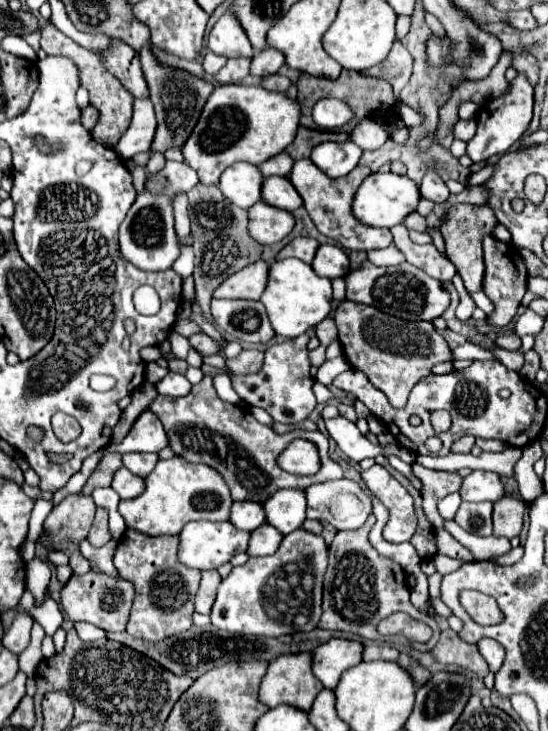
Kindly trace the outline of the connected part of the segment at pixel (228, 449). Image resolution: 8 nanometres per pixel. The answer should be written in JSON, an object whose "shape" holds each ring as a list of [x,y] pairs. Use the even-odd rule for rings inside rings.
{"shape":[[[203,376],[203,380],[199,384],[195,384],[193,390],[183,398],[157,396],[149,408],[163,422],[167,438],[169,438],[169,446],[173,448],[173,452],[177,456],[185,458],[187,462],[213,466],[213,470],[217,470],[225,478],[233,500],[253,500],[253,502],[263,504],[271,494],[275,494],[277,490],[283,490],[283,488],[305,490],[307,486],[317,484],[317,482],[329,482],[329,480],[343,478],[341,466],[329,458],[327,436],[317,434],[317,432],[305,432],[305,430],[293,430],[283,436],[275,434],[269,426],[259,424],[247,408],[221,400],[215,392],[213,376]],[[295,438],[309,440],[317,446],[317,450],[321,454],[319,474],[315,474],[315,476],[287,474],[277,464],[279,454]]]}

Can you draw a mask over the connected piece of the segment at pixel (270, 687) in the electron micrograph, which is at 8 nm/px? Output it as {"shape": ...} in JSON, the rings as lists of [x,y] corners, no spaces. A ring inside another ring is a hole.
{"shape":[[[311,652],[285,654],[285,656],[275,658],[269,664],[269,670],[267,670],[267,674],[261,682],[261,688],[259,688],[259,702],[263,702],[269,708],[279,706],[279,704],[289,704],[303,712],[309,712],[315,696],[321,690],[323,690],[323,684],[311,674]]]}

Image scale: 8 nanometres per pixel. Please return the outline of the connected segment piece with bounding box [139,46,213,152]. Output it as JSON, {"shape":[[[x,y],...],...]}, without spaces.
{"shape":[[[145,46],[141,52],[141,64],[143,64],[143,74],[149,86],[149,98],[155,106],[155,116],[157,116],[157,130],[155,130],[155,138],[153,138],[153,148],[165,152],[169,146],[181,146],[187,136],[191,134],[203,104],[207,102],[207,96],[213,92],[213,86],[205,80],[193,78],[185,72],[179,70],[171,70],[171,68],[163,68],[155,62],[149,46]]]}

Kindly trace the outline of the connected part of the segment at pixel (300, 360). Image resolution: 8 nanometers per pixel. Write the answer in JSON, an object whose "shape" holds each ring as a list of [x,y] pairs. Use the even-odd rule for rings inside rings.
{"shape":[[[315,328],[307,330],[307,334],[287,340],[283,344],[275,344],[265,350],[265,364],[257,374],[245,374],[233,378],[233,388],[241,396],[247,406],[259,406],[267,410],[275,422],[295,424],[305,420],[315,408],[315,394],[313,394],[313,376],[311,376],[311,362],[307,342],[315,334]]]}

